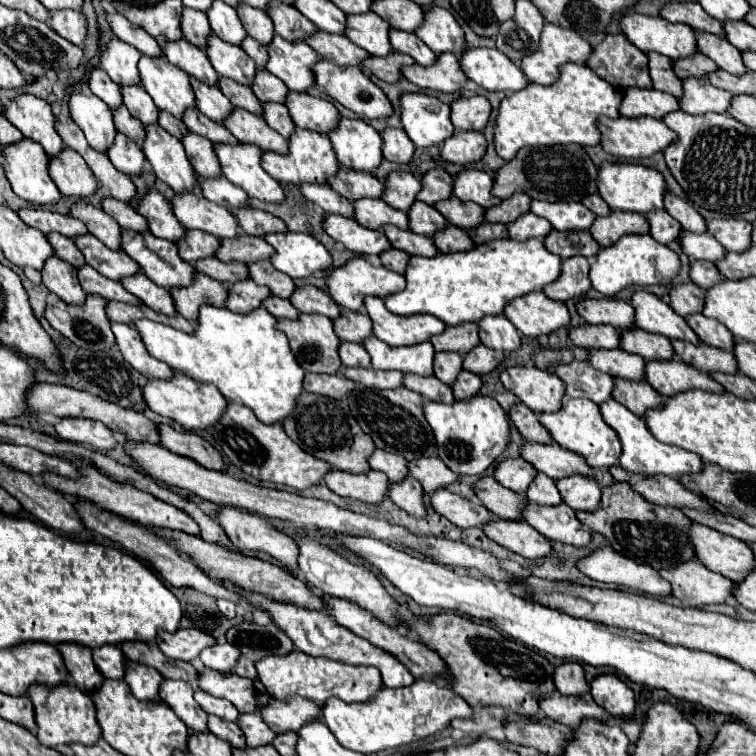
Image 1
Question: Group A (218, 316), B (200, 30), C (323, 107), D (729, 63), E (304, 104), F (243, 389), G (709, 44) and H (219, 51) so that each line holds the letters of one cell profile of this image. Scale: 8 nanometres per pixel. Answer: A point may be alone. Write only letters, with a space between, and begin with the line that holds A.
A F
B
C E
D G
H

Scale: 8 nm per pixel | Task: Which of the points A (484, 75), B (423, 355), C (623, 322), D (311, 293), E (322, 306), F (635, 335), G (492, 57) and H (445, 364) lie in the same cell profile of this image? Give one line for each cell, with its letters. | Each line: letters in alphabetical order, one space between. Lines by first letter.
A G
B
C
D E
F
H

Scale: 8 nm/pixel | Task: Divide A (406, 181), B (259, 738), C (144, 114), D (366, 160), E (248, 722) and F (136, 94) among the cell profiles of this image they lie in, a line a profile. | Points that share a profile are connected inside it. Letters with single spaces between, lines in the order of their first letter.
A
B E
C F
D

